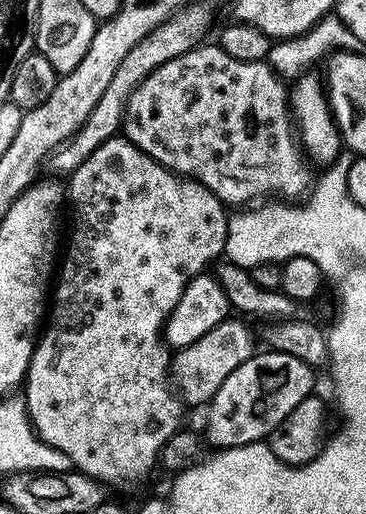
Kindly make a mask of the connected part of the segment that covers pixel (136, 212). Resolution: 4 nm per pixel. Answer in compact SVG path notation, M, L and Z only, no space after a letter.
M114 136L99 144L99 148L95 148L95 152L91 152L91 156L87 156L87 160L83 160L83 164L79 164L79 168L73 171L68 182L67 202L68 205L73 205L73 231L69 234L69 251L66 252L65 259L62 262L60 259L59 262L59 273L51 290L47 321L34 345L29 371L25 374L23 397L29 419L37 434L49 446L62 450L69 457L70 463L82 474L87 474L102 484L141 482L152 472L153 465L159 462L173 435L178 433L177 417L181 414L181 406L183 407L182 399L170 385L171 350L163 337L165 322L171 316L175 304L179 304L187 283L195 275L202 273L208 267L205 266L208 262L216 263L224 255L230 215L225 214L226 203L220 202L203 184L160 166L150 154L142 152L124 136Z

